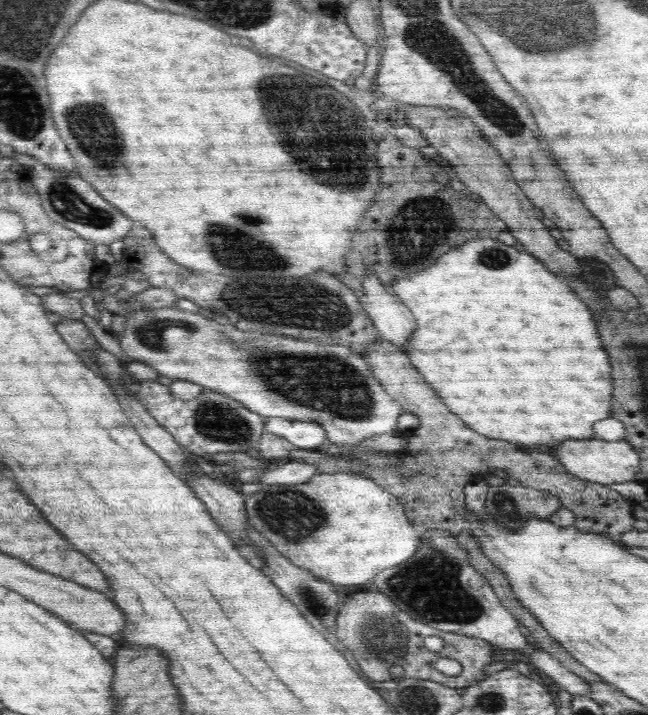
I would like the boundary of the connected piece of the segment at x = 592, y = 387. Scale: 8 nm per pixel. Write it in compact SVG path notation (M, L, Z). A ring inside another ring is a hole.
M476 237L466 242L468 244L464 244L462 248L444 254L436 262L436 266L424 270L422 274L414 274L391 285L391 291L402 298L402 302L412 310L418 322L418 330L412 338L412 344L408 346L410 362L420 370L424 380L438 392L444 404L454 414L458 414L458 418L464 420L472 430L483 436L494 440L507 440L523 446L530 446L530 444L552 446L556 444L556 440L592 440L596 437L592 430L594 424L598 420L611 417L612 365L608 360L608 353L604 352L590 309L576 297L574 291L568 288L562 276L546 268L532 253L517 250L516 246L508 246L498 239Z

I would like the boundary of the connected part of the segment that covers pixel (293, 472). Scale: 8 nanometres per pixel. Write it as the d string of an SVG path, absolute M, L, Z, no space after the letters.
M284 460L284 461L281 461L275 464L270 464L270 465L263 464L261 465L261 467L264 467L265 471L258 482L260 482L263 485L300 484L300 483L304 483L310 480L312 476L316 476L316 474L319 473L318 470L316 470L316 467L304 461Z

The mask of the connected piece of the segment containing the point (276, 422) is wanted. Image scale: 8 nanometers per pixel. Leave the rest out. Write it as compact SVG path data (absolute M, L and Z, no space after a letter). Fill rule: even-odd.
M267 417L265 432L275 434L291 442L295 448L315 449L327 438L326 428L310 420L286 420L280 417Z

